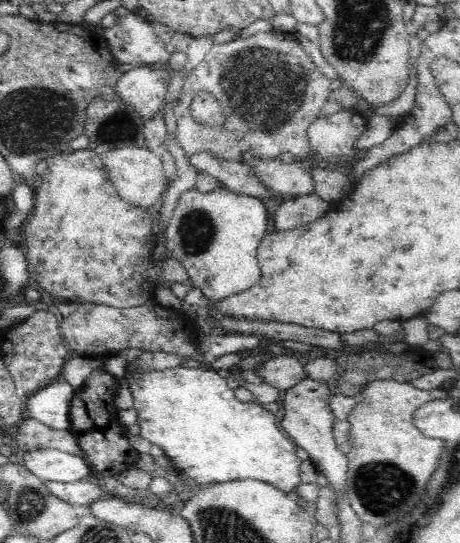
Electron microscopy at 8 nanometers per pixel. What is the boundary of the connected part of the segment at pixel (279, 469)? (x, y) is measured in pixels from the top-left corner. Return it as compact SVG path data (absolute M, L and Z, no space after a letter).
M181 366L164 371L125 373L123 379L128 382L134 398L133 408L138 413L140 435L166 452L182 479L195 479L201 487L235 479L257 479L272 484L286 494L292 494L306 510L308 501L292 492L294 487L302 483L298 476L302 460L296 454L295 443L282 434L283 430L278 429L276 416L272 412L254 400L242 403L236 399L235 390L228 388L226 379L216 371Z

